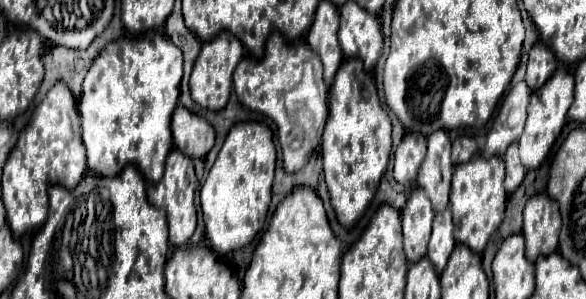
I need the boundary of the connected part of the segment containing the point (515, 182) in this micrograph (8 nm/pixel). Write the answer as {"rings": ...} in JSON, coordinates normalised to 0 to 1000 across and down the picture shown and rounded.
{"rings":[[[872,478],[869,498],[862,505],[858,532],[862,532],[863,572],[862,639],[863,645],[875,645],[886,625],[886,612],[892,605],[892,592],[896,592],[896,559],[892,559],[892,545],[886,532],[886,485]]]}

